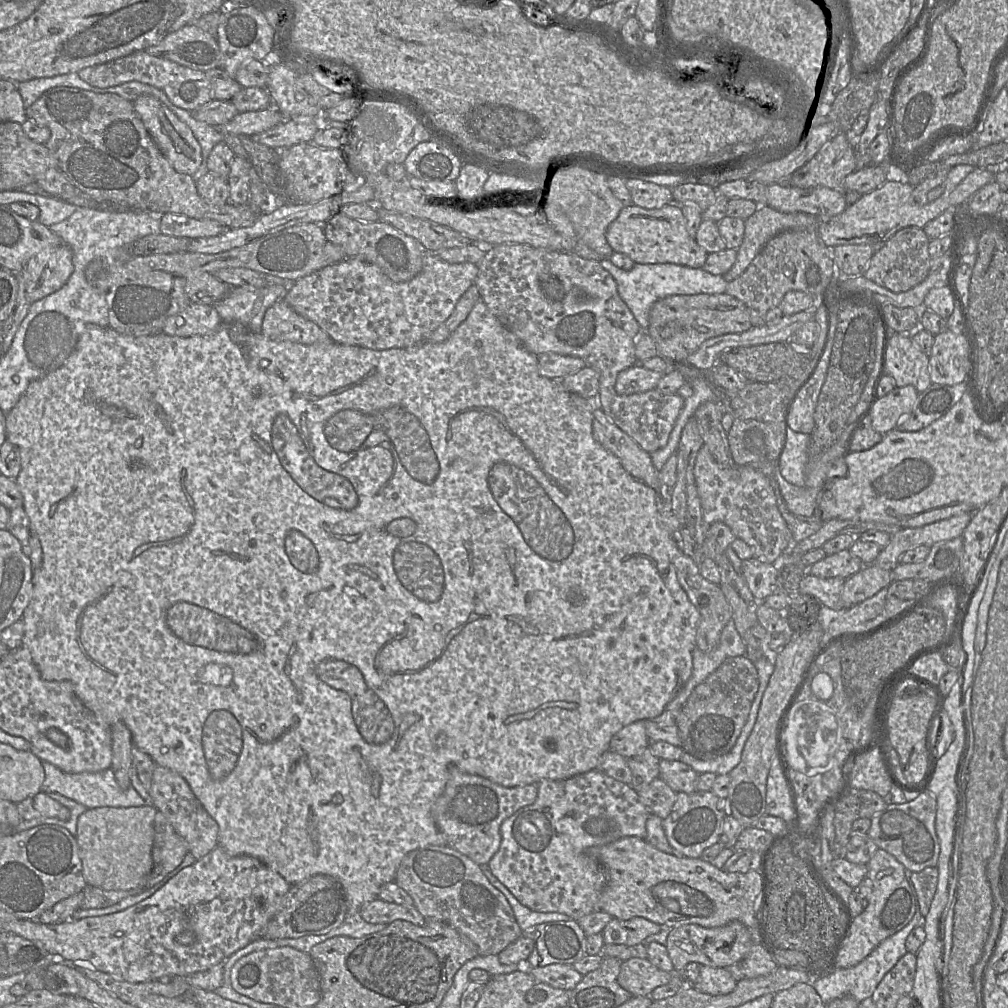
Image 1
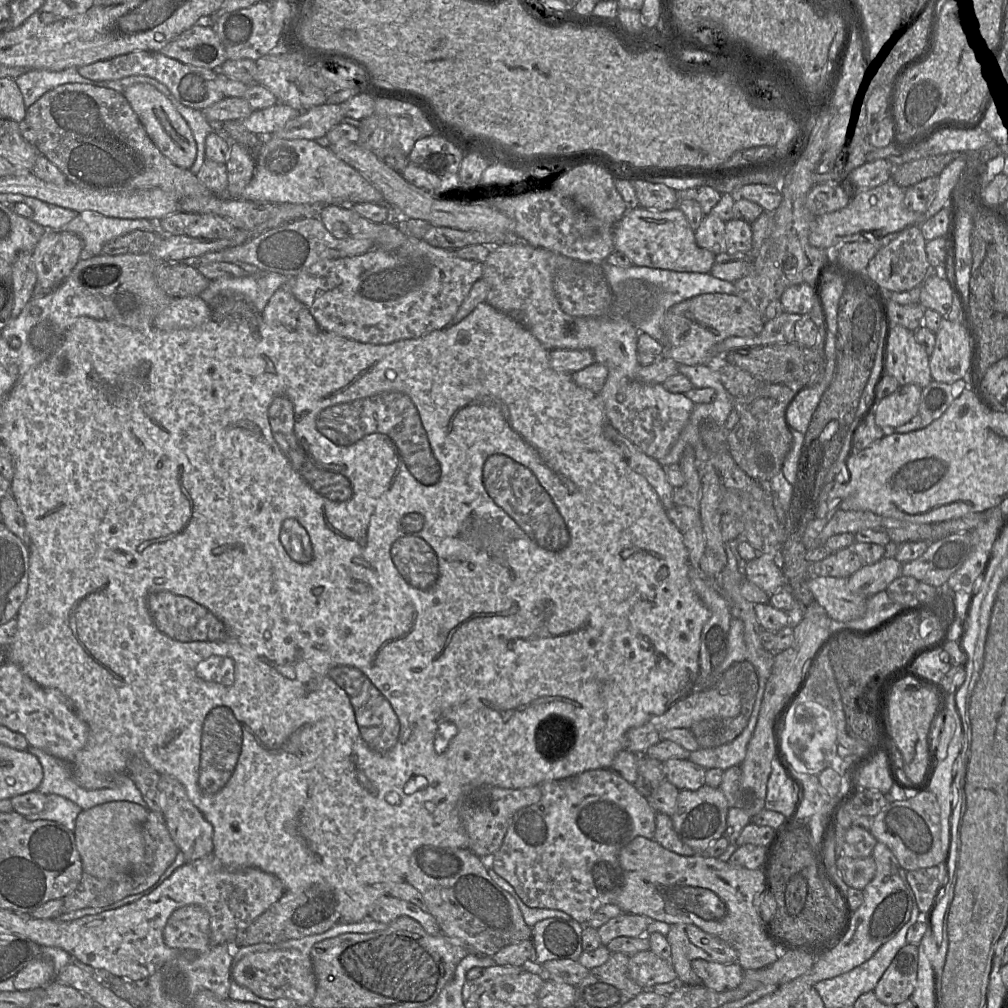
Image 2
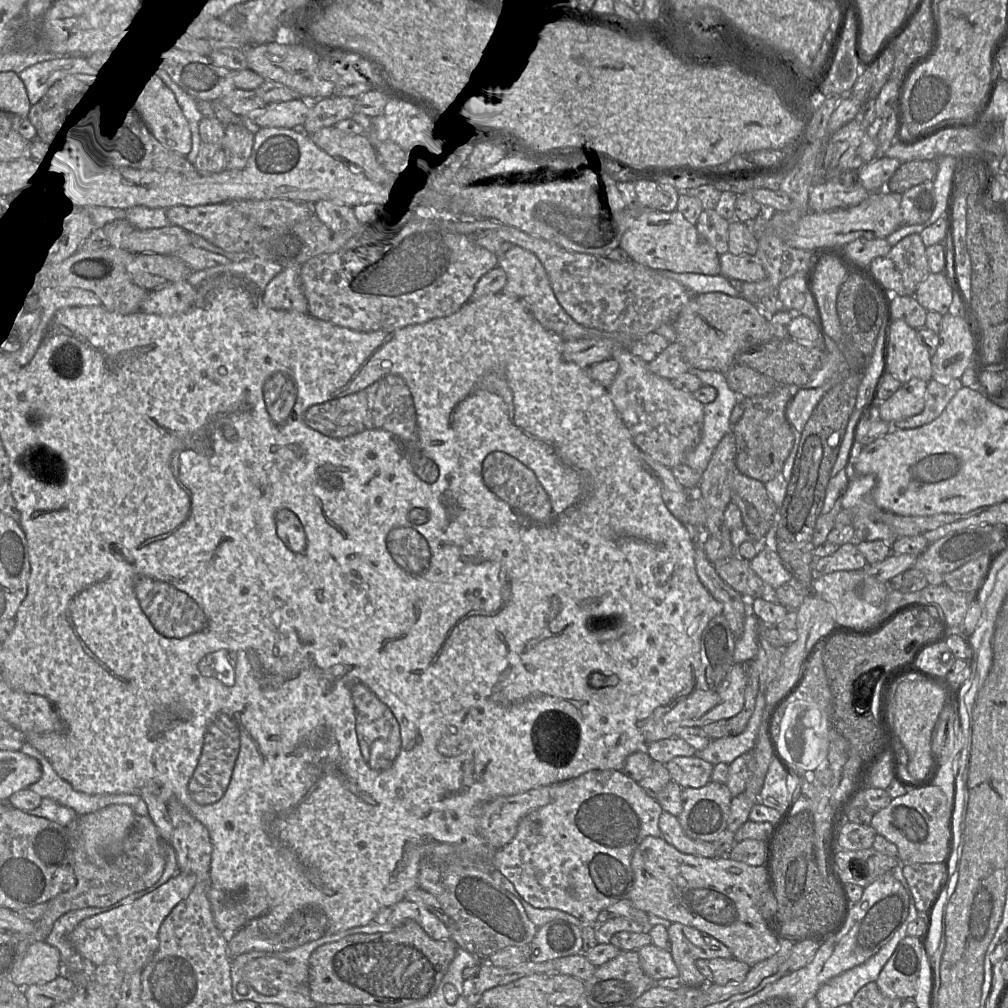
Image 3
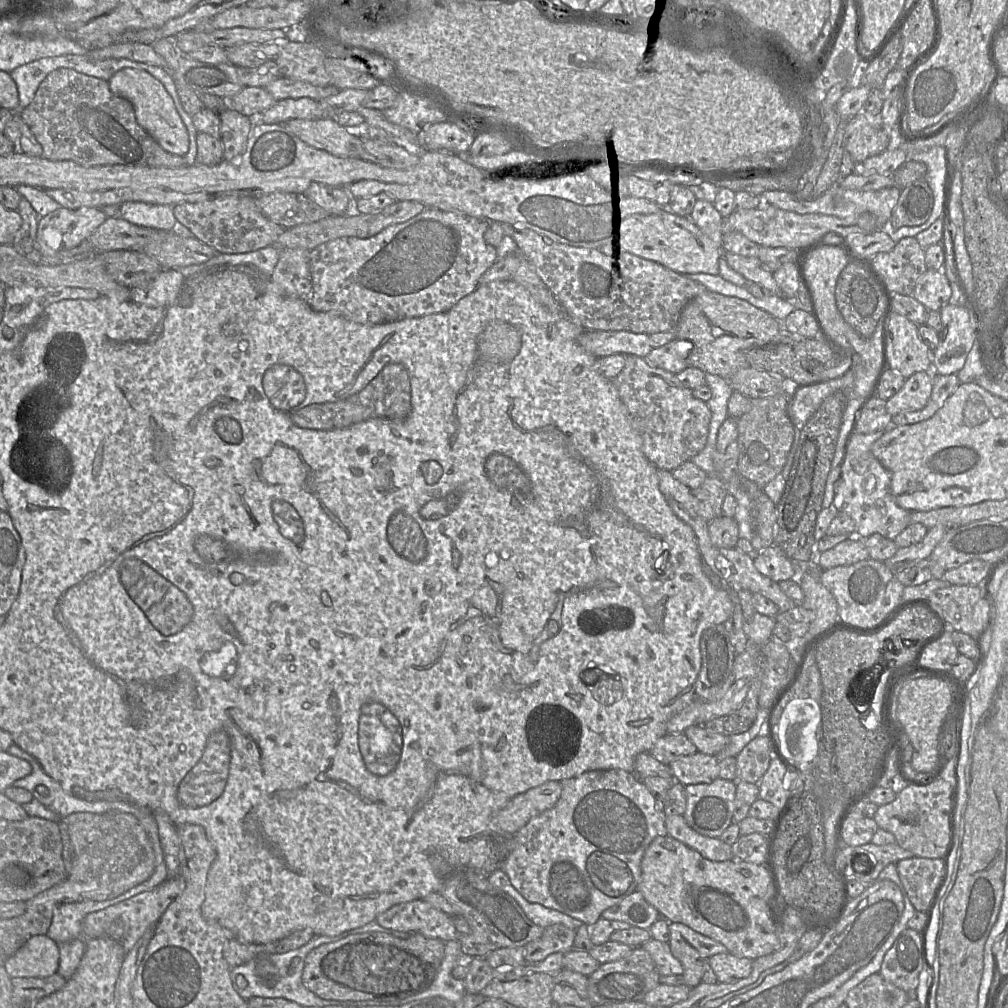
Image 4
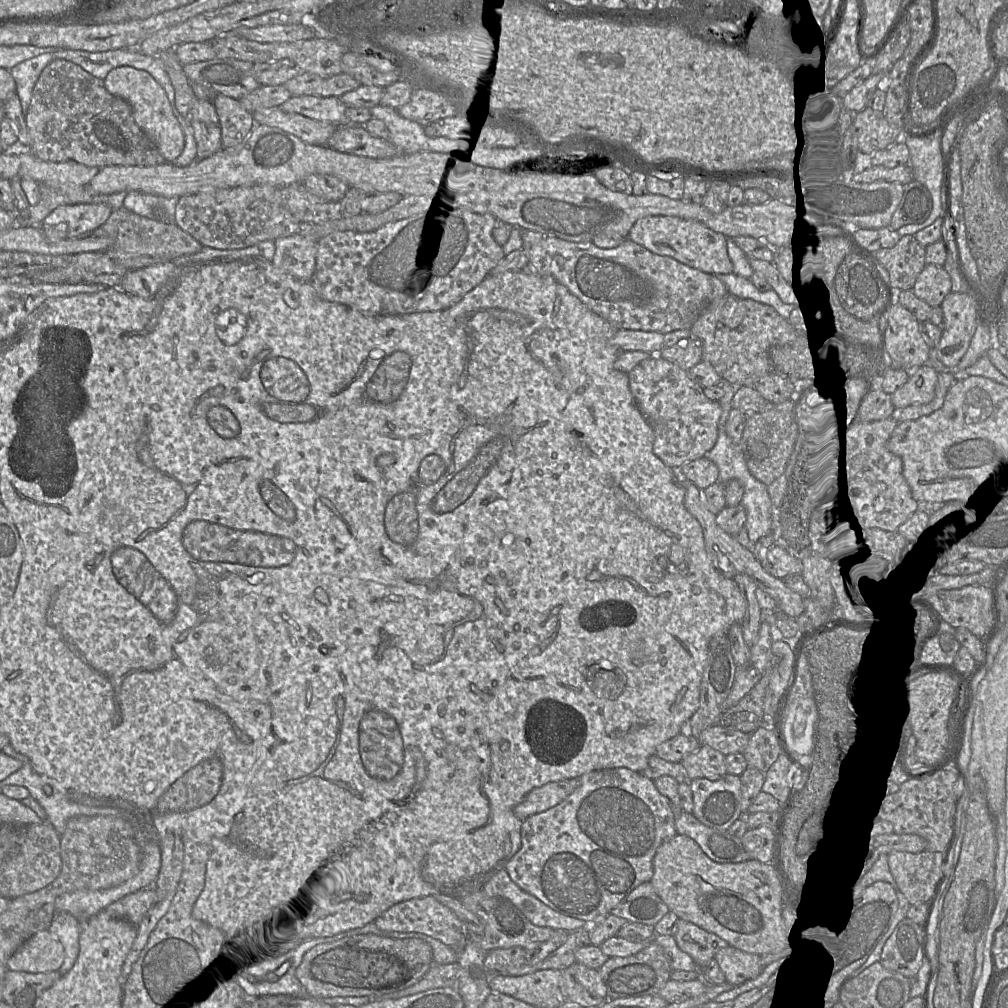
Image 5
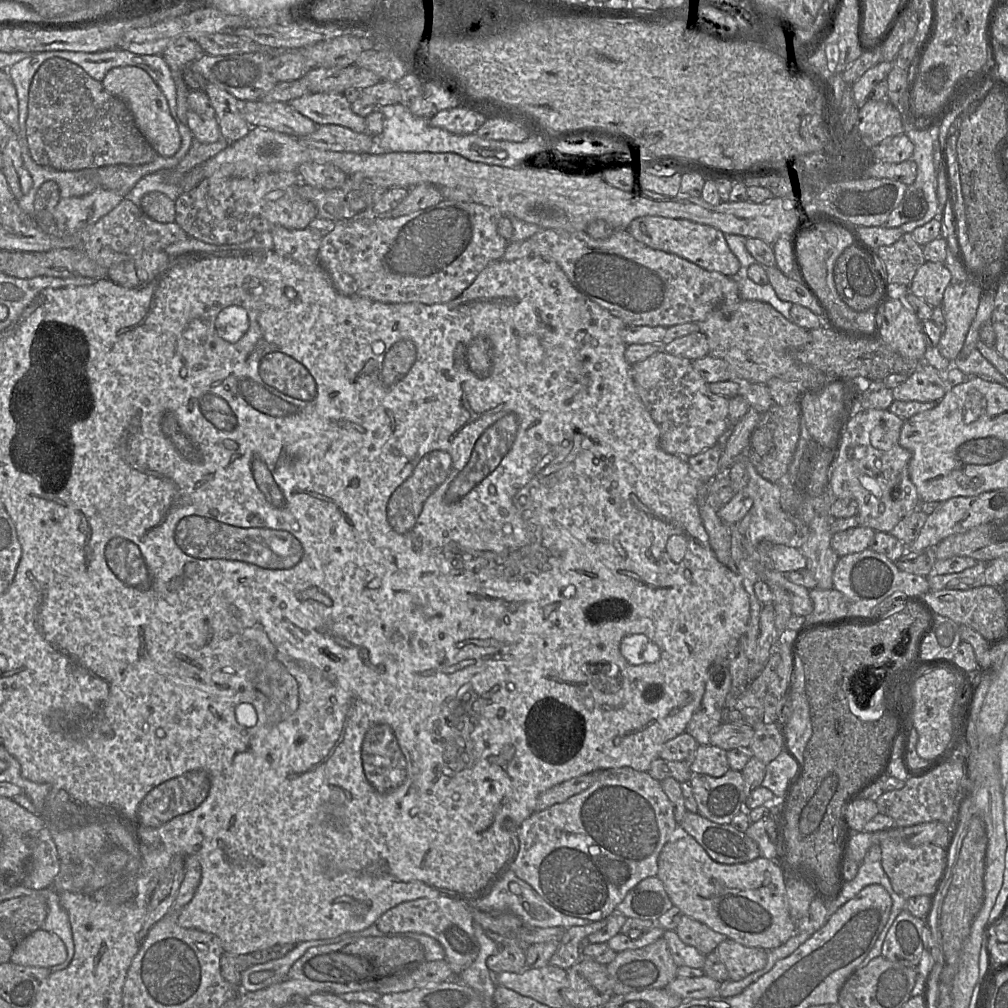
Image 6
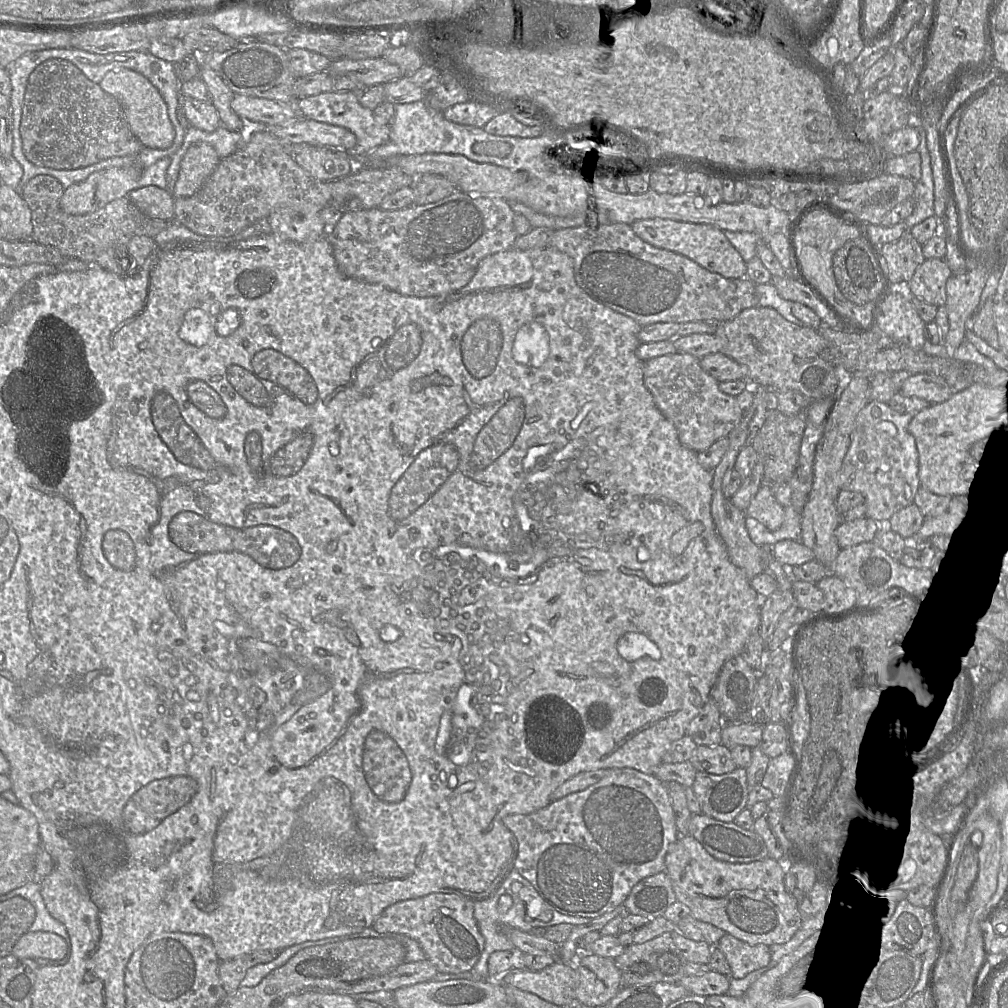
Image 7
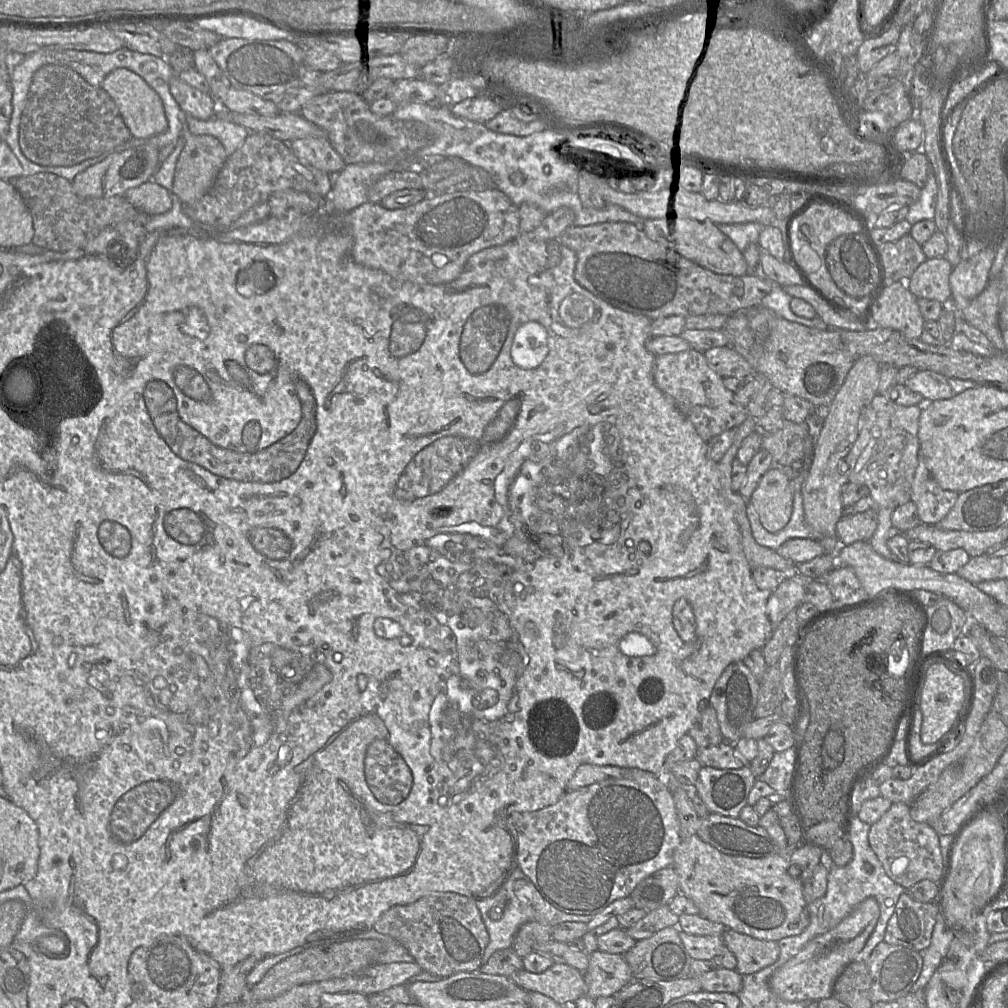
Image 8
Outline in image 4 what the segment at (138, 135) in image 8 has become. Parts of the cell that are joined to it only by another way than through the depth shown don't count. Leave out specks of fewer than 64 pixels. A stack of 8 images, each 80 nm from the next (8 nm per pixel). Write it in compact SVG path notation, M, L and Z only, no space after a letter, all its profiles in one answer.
M123 68L108 81L115 95L129 101L134 109L138 124L164 149L173 155L184 157L189 150L189 134L172 97L163 84L143 70Z

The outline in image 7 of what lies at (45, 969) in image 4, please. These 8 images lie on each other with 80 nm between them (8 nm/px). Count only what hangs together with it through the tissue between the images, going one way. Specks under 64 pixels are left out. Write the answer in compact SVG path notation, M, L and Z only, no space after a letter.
M27 932L13 946L11 954L20 959L32 959L40 964L62 960L67 952L66 941L53 932Z

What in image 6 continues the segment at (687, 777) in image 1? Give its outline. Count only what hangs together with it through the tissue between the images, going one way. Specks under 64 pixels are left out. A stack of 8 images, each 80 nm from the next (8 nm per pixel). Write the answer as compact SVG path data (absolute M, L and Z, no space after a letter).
M698 745L685 760L693 773L720 777L730 770L727 751L714 745Z

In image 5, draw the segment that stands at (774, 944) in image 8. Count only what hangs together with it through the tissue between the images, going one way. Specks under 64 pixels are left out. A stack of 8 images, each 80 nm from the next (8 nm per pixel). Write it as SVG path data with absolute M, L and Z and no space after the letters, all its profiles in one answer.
M728 945L716 952L714 959L727 983L741 984L757 977L763 969L763 957Z

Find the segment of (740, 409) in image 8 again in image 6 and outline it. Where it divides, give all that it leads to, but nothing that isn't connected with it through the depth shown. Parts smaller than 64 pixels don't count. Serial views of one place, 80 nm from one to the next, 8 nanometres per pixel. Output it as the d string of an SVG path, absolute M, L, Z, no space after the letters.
M659 352L632 366L637 392L660 429L660 447L669 454L689 458L713 447L731 427L730 399L713 394L693 368L693 361Z

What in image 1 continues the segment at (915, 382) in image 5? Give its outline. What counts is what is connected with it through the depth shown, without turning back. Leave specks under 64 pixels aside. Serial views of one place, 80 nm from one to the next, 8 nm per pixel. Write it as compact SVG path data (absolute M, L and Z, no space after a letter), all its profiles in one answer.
M912 385L896 387L874 404L870 417L872 427L884 435L895 429L897 424L916 406L919 392Z

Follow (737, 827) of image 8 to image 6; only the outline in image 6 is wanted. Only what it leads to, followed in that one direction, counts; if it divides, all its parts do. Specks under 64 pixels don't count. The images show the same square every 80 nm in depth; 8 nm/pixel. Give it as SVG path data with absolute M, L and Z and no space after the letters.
M688 810L679 823L679 832L688 833L714 861L737 864L760 857L757 843L730 823L719 824Z

